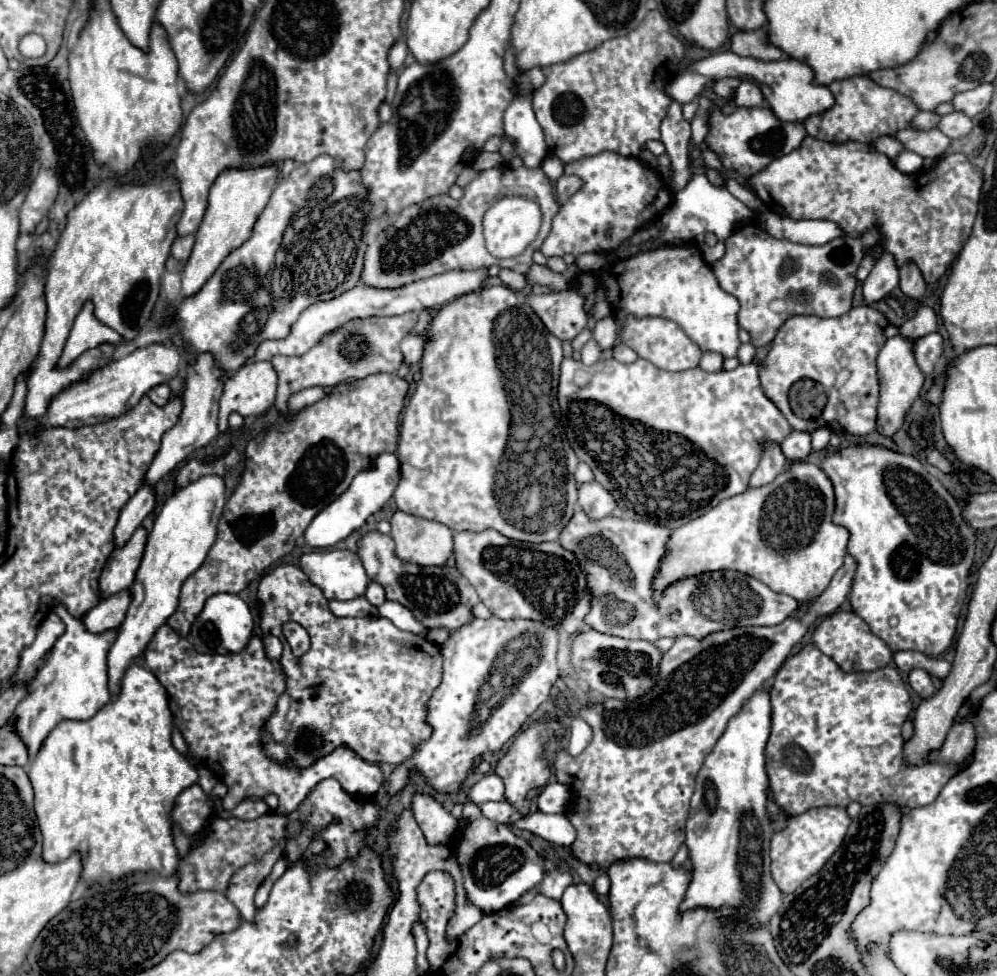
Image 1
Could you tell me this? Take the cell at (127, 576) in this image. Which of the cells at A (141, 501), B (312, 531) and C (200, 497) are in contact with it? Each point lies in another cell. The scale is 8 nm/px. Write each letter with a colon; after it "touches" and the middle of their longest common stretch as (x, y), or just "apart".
A: touches (129, 538)
B: apart
C: touches (140, 561)

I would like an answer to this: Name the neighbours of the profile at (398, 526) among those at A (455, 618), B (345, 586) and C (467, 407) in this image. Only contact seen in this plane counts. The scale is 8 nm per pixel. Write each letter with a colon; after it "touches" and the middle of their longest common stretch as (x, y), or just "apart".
A: touches (407, 560)
B: apart
C: touches (425, 518)

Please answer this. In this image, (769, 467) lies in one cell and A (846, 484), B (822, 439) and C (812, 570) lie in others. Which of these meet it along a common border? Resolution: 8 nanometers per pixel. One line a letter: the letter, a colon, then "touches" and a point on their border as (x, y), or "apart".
A: apart
B: apart
C: touches (769, 482)

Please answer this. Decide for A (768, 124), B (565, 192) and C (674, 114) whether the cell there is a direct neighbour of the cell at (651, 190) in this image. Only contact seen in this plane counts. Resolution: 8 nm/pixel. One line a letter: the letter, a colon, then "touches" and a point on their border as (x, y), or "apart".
A: apart
B: touches (577, 190)
C: touches (670, 186)

